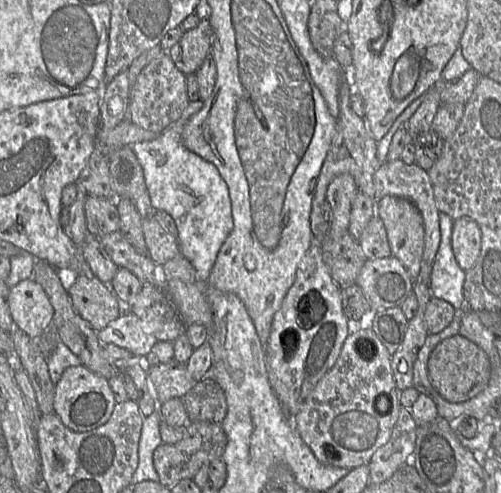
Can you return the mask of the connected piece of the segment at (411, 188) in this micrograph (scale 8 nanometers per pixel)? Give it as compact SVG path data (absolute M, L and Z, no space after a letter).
M401 159L383 162L374 174L373 182L375 186L375 202L380 201L387 195L403 197L413 202L420 211L424 222L425 237L424 251L418 277L421 277L423 281L430 283L433 263L439 248L441 234L439 224L440 212L436 205L432 183L427 171L416 164L407 165Z

